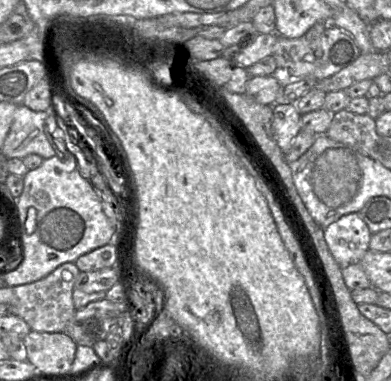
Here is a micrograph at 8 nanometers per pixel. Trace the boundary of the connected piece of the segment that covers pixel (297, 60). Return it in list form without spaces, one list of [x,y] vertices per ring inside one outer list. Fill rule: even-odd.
[[[329,25],[321,37],[315,40],[307,40],[305,36],[295,39],[278,36],[272,53],[272,57],[276,61],[276,70],[272,76],[282,88],[303,78],[313,78],[317,83],[349,66],[360,55],[360,49],[353,37],[333,25]],[[316,50],[322,51],[320,59],[316,59],[315,57],[314,53]]]

